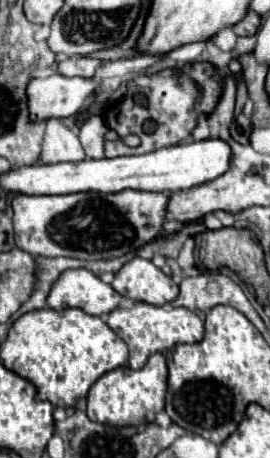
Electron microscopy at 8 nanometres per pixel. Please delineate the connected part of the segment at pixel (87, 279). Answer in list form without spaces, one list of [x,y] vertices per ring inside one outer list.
[[[67,270],[53,284],[47,306],[53,310],[81,308],[93,316],[107,316],[121,300],[123,296],[119,292],[101,282],[89,270]]]

